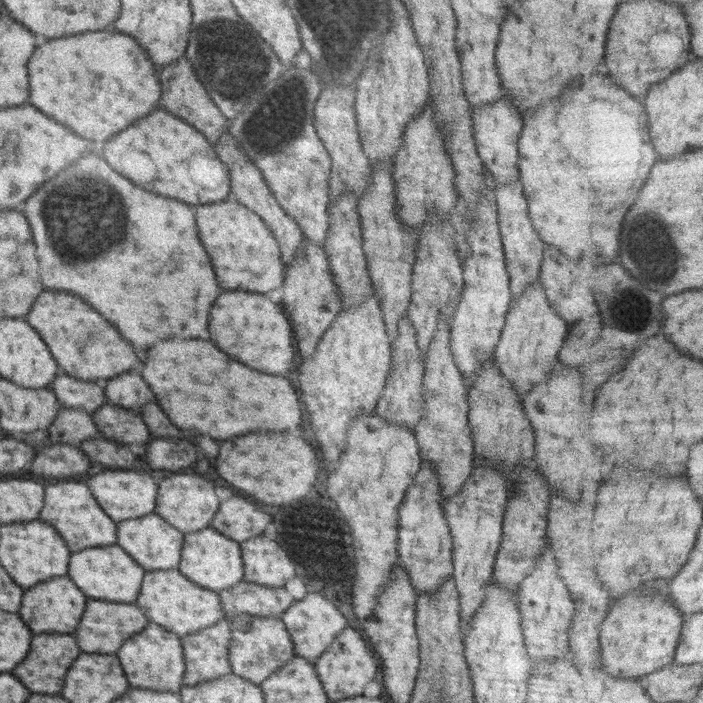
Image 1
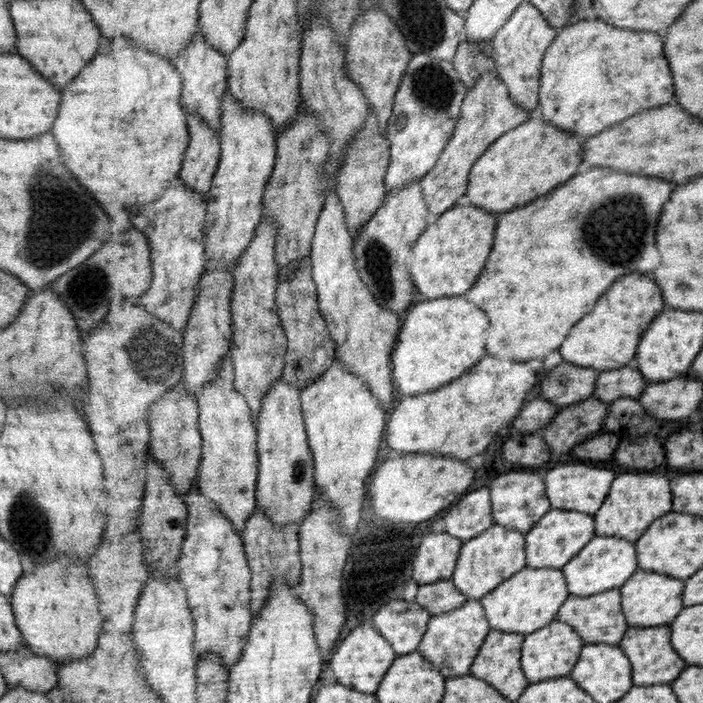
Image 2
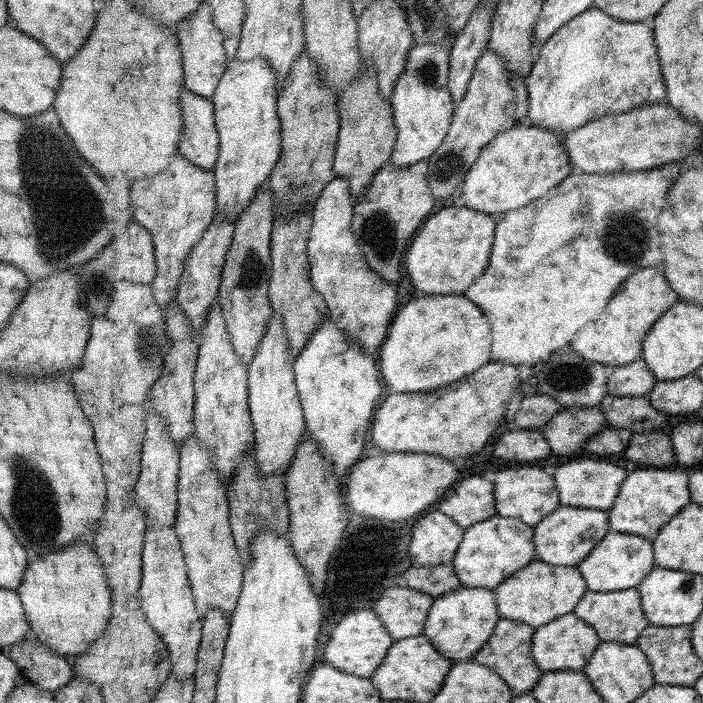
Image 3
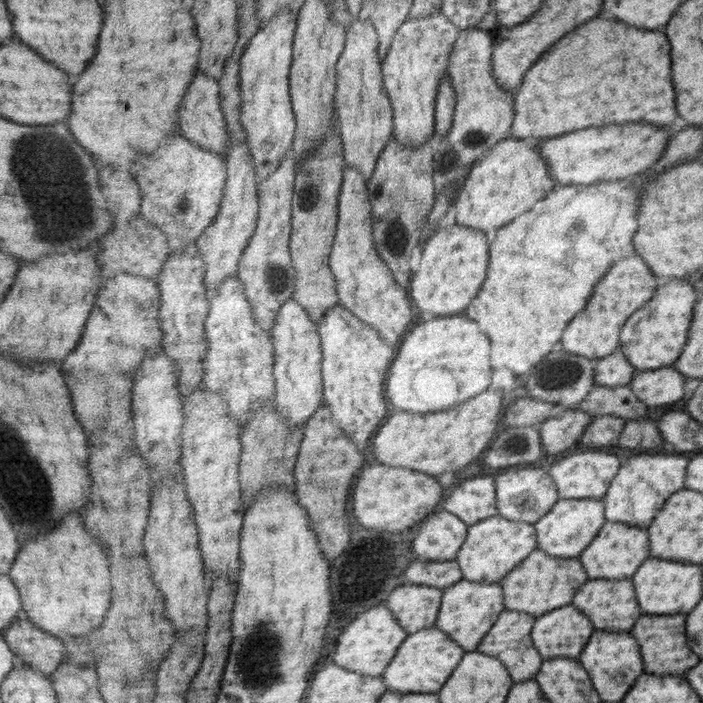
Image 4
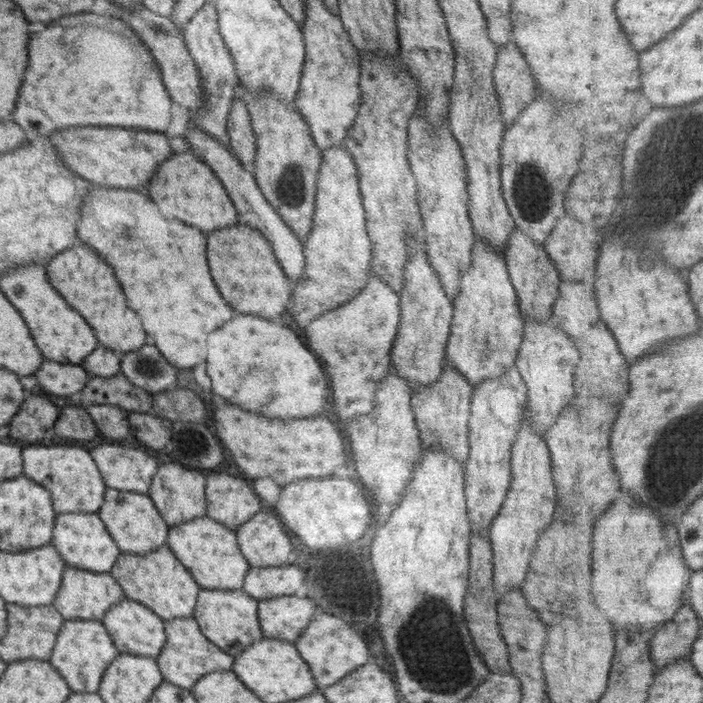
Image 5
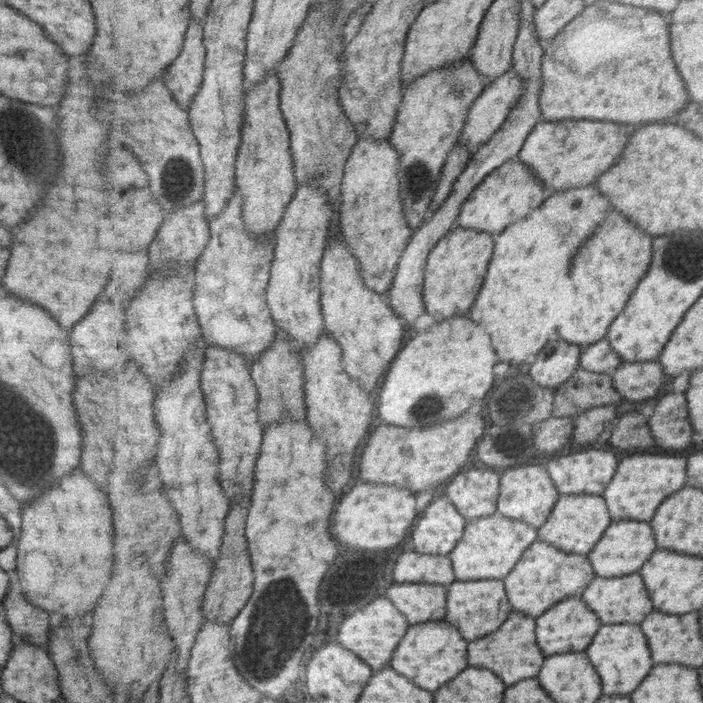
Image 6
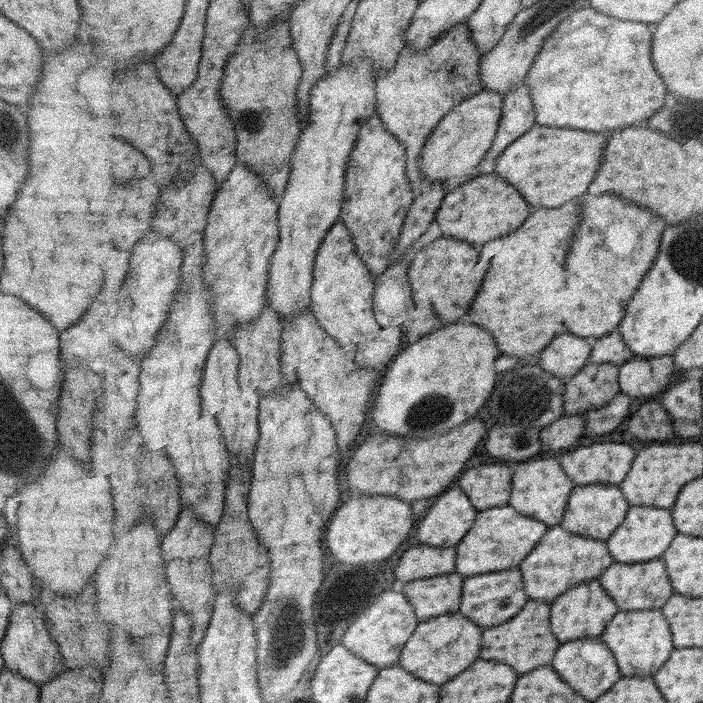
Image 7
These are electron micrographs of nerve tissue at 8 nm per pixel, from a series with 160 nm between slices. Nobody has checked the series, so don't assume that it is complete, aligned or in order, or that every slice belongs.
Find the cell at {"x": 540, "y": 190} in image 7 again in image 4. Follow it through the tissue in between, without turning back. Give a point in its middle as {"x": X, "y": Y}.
{"x": 609, "y": 154}

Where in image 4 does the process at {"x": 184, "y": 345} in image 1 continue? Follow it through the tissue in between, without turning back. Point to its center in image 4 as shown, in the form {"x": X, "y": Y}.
{"x": 430, "y": 444}

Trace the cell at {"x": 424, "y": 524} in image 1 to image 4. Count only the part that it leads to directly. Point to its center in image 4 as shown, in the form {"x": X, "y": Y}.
{"x": 299, "y": 355}

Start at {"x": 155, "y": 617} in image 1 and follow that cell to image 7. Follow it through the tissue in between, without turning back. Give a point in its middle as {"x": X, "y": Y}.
{"x": 566, "y": 559}

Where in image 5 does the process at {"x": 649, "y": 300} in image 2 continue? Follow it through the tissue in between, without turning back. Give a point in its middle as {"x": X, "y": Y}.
{"x": 87, "y": 286}

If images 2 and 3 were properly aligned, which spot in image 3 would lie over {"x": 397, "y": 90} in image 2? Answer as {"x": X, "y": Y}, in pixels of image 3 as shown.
{"x": 395, "y": 92}

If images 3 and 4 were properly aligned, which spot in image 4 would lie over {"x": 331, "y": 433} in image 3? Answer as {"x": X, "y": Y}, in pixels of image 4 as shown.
{"x": 345, "y": 435}

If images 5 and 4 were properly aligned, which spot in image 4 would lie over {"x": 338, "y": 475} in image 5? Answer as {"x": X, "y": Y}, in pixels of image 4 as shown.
{"x": 371, "y": 474}

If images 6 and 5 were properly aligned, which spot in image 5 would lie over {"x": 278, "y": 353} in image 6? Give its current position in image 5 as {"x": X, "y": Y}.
{"x": 443, "y": 352}

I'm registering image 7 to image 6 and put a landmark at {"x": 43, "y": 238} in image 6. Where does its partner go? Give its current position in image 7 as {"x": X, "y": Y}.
{"x": 37, "y": 248}

